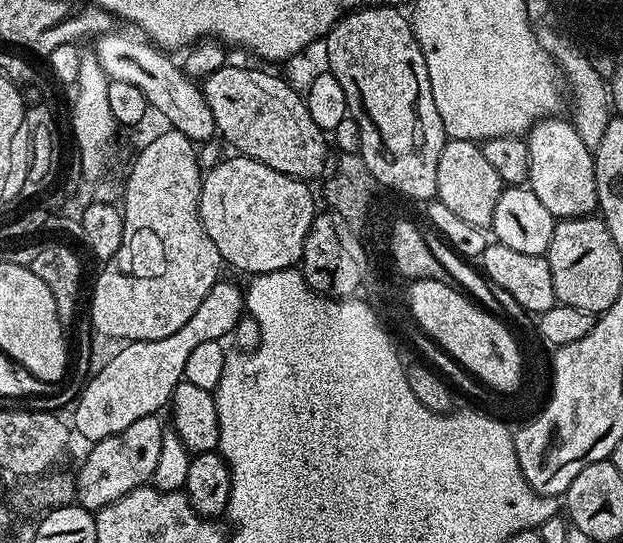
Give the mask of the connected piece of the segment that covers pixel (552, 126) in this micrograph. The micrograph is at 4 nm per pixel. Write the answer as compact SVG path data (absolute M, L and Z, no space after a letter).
M553 115L536 122L526 134L530 151L530 175L528 185L542 199L546 211L550 211L557 219L566 217L587 217L595 214L599 206L598 184L595 182L595 159L588 150L571 120L563 121L563 116Z

